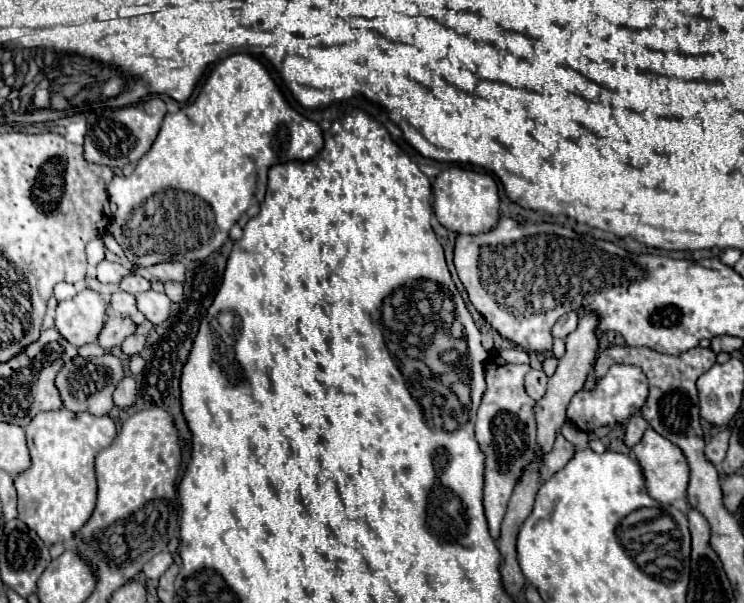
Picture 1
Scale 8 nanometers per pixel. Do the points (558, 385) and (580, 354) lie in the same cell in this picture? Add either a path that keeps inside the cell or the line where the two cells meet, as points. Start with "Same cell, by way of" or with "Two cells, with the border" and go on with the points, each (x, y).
Same cell, by way of (573, 375)

